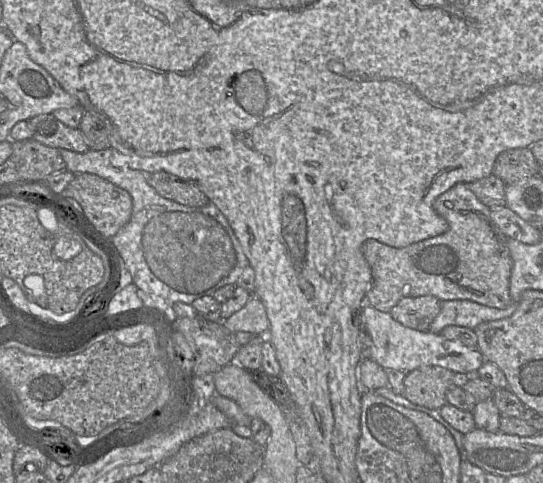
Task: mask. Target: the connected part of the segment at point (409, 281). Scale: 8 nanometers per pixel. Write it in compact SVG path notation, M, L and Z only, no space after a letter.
M458 183L450 188L448 191L440 195L433 203L433 209L435 212L443 217L448 225L448 230L438 236L428 238L426 240L411 244L404 248L394 248L378 242L374 239L366 240L362 245L362 252L370 266L372 273L372 282L365 296L365 304L372 306L373 308L382 311L389 312L402 298L406 297L418 297L418 296L434 296L440 301L447 300L471 300L476 303L498 309L505 309L511 303L511 296L509 292L509 282L512 270L512 260L510 257L509 249L506 244L507 238L502 236L494 226L491 219L491 209L484 205L475 194L464 183Z

